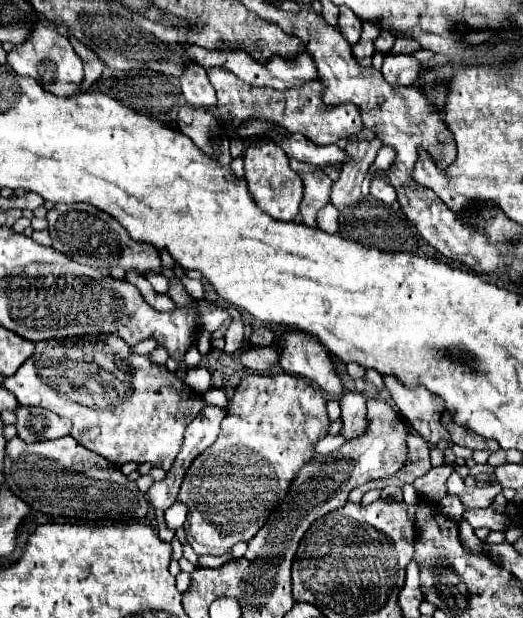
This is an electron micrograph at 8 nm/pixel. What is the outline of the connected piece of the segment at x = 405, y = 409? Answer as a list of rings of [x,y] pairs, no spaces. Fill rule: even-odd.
[[[383,376],[383,384],[387,386],[395,406],[399,408],[401,416],[411,424],[411,428],[421,434],[431,444],[445,438],[449,440],[447,430],[441,426],[441,414],[445,412],[445,402],[437,398],[437,394],[429,394],[423,386],[407,388],[397,382],[397,378]]]

